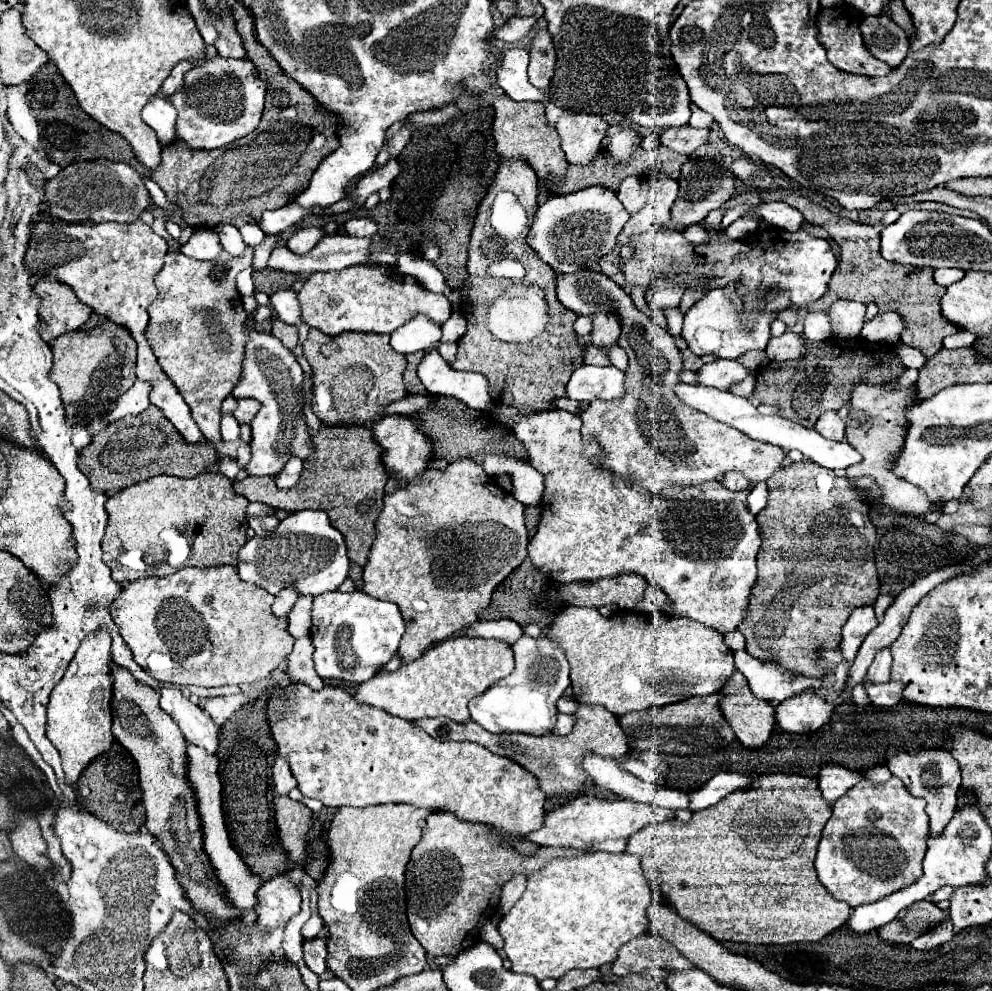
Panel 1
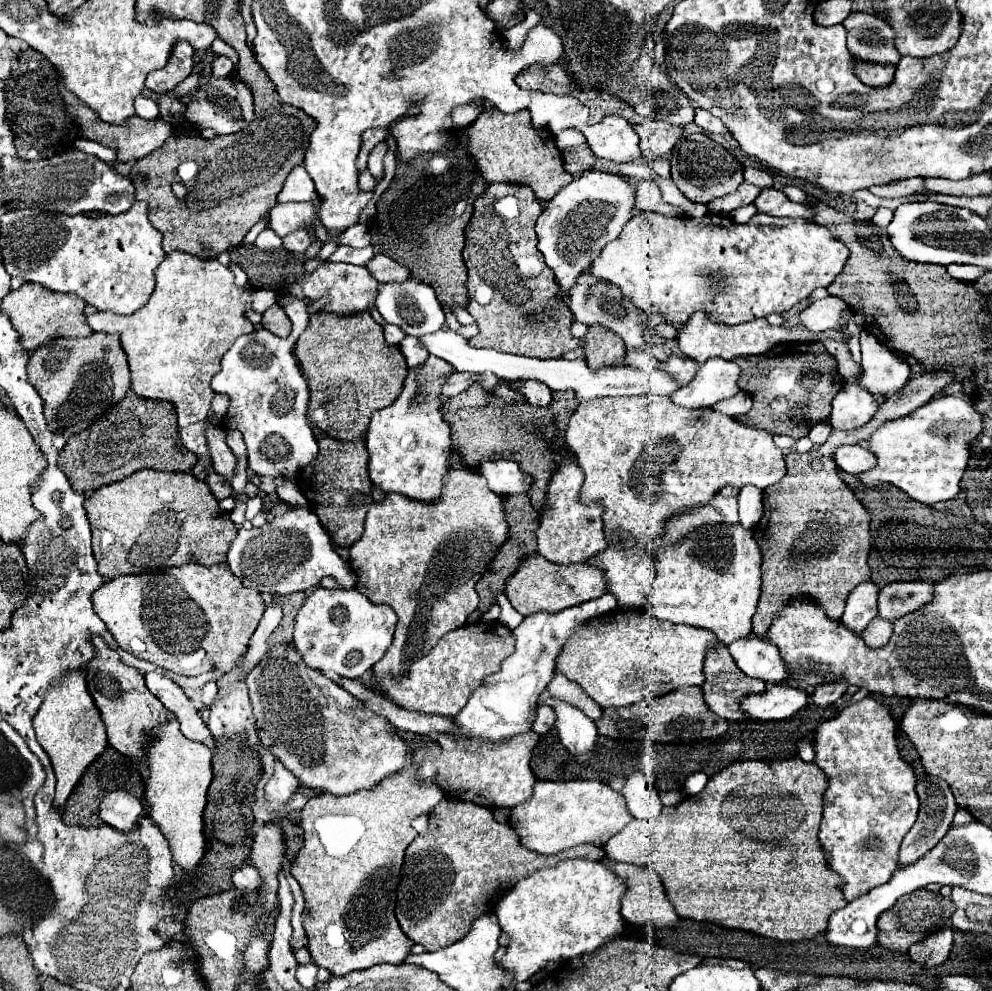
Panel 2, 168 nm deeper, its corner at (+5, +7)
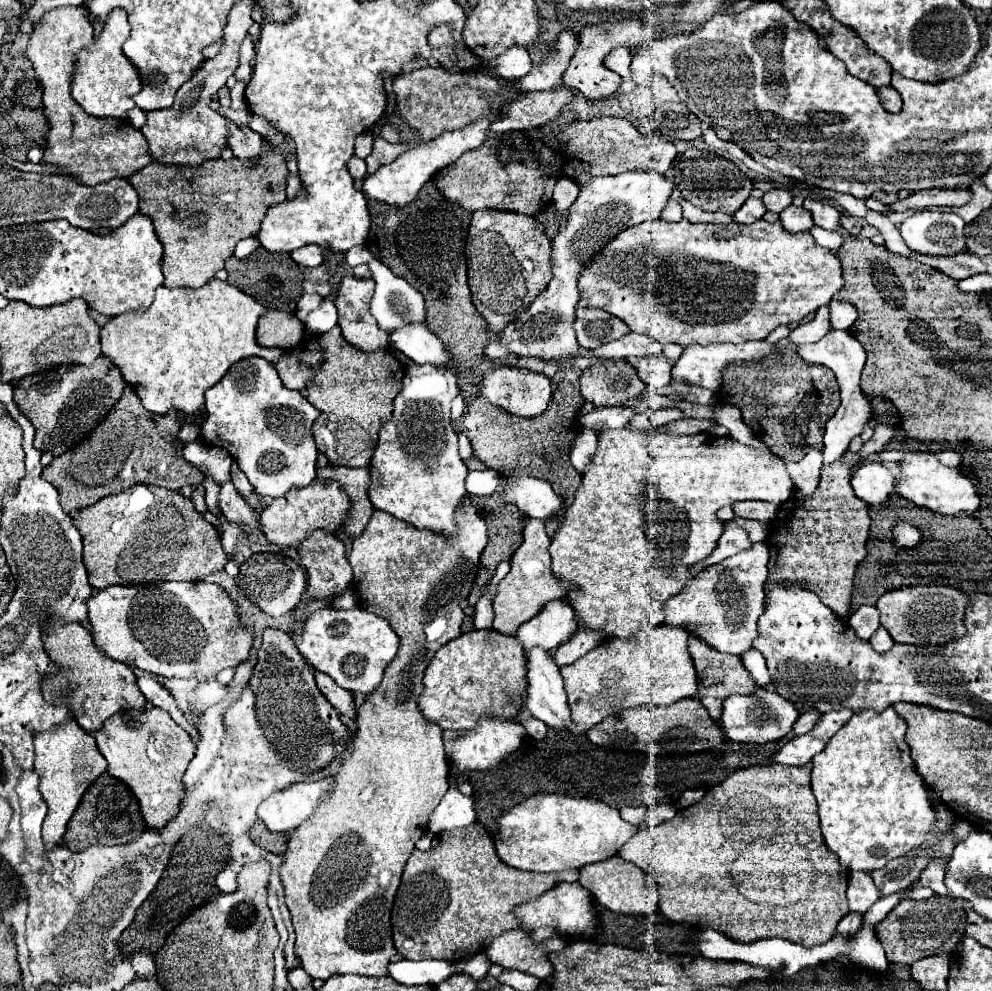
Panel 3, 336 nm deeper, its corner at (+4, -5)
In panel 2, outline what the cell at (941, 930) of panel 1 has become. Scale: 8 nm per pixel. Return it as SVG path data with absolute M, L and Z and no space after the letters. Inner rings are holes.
M942 927L936 933L930 933L926 939L914 943L908 951L910 959L924 965L940 965L946 961L948 953L952 949L952 929Z

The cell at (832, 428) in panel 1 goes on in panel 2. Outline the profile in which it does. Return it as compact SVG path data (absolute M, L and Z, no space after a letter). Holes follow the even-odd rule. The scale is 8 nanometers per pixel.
M820 421L820 423L814 423L812 425L812 429L810 429L810 439L812 439L812 443L814 445L822 445L826 439L828 439L828 435L832 433L832 427L830 427L830 423L828 421Z

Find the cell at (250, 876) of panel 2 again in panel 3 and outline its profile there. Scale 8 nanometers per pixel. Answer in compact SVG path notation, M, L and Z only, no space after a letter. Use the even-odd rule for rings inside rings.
M229 865L223 867L223 871L219 871L215 877L215 885L219 887L221 893L231 893L231 889L235 889L235 881L237 881L237 873Z

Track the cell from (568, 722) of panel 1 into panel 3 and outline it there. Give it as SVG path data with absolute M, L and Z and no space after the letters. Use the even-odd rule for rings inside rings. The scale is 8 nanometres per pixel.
M527 717L521 725L525 727L527 735L529 735L529 737L533 737L533 739L537 739L537 741L541 741L541 739L545 737L545 733L547 733L545 723L543 723L543 721L539 721L539 719L535 719L535 717Z

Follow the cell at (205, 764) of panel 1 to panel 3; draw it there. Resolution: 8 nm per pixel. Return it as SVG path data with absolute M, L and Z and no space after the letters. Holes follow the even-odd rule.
M149 707L145 711L135 711L131 713L133 717L133 727L127 725L127 721L121 715L113 715L107 723L103 723L103 727L99 731L93 731L91 735L97 741L97 747L101 751L101 755L107 759L107 773L111 773L111 777L123 781L133 795L139 801L139 809L143 819L147 821L147 825L151 829L163 829L167 825L167 821L179 811L179 803L183 799L183 775L185 769L189 765L189 761L195 757L195 743L191 741L191 737L187 735L187 731L183 731L167 711L159 709L159 707Z

